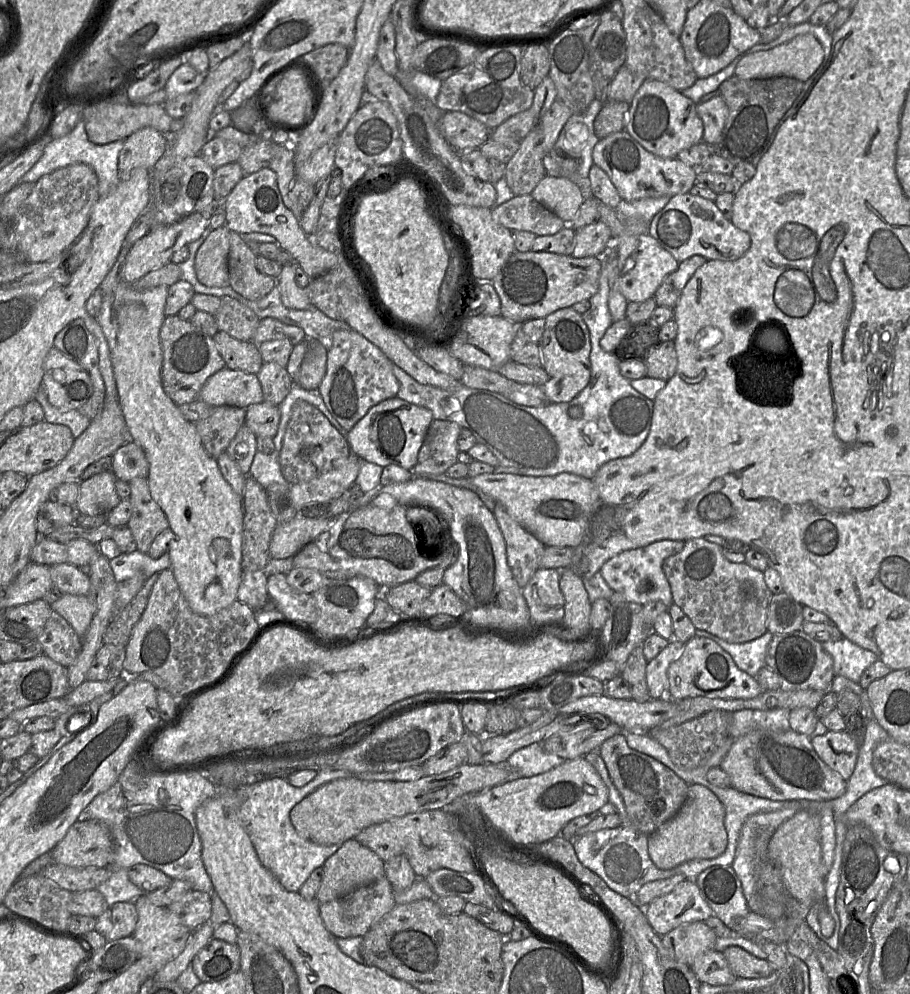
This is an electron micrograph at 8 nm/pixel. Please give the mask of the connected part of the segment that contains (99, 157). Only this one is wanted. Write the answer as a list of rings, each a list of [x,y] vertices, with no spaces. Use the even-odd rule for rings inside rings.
[[[82,119],[76,127],[67,135],[53,139],[44,149],[41,158],[21,178],[21,182],[35,183],[42,176],[49,174],[56,169],[69,165],[83,163],[90,166],[97,175],[98,189],[100,196],[110,193],[120,179],[118,176],[118,158],[125,140],[117,140],[108,144],[94,144],[87,136],[85,121]]]

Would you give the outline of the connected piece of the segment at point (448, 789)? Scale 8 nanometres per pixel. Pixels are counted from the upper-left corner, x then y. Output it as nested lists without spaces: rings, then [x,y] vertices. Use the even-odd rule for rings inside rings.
[[[507,761],[480,765],[464,763],[447,772],[424,775],[414,781],[338,778],[308,794],[291,809],[289,817],[301,837],[319,845],[341,845],[373,824],[426,810],[446,809],[463,795],[473,795],[516,778],[520,776]]]

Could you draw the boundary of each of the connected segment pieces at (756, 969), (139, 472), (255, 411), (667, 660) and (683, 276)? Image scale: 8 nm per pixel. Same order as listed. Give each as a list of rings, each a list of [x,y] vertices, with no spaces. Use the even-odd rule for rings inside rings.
[[[729,946],[722,954],[737,978],[763,978],[774,971],[767,959],[757,958],[738,946]]]
[[[128,441],[119,447],[112,457],[112,472],[116,479],[125,482],[136,477],[147,478],[149,462],[144,450],[135,442]]]
[[[263,401],[249,405],[245,410],[245,425],[256,436],[273,438],[276,435],[280,422],[278,406]]]
[[[671,640],[646,666],[646,683],[651,699],[663,698],[668,689],[667,670],[677,658],[684,644]]]
[[[694,255],[679,263],[677,270],[666,276],[656,290],[653,298],[657,305],[674,309],[685,285],[706,261],[705,257]]]

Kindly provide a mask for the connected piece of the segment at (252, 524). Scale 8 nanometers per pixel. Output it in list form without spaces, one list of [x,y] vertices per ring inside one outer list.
[[[247,476],[242,495],[243,539],[241,567],[245,571],[263,570],[270,557],[269,545],[277,526],[265,488]]]

